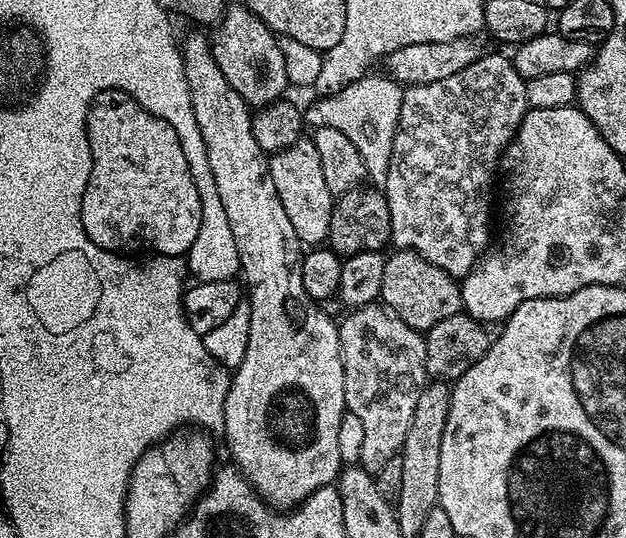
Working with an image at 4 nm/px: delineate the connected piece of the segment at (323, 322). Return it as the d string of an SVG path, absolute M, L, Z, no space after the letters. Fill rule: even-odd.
M190 34L181 39L180 49L184 72L188 76L188 92L192 92L192 108L200 123L200 136L204 136L212 176L216 176L216 186L236 238L241 273L246 274L244 286L250 307L248 352L244 352L244 360L233 371L224 404L224 439L234 457L231 458L233 465L249 480L250 487L271 507L285 512L299 506L321 486L331 485L344 466L342 414L344 418L347 409L338 327L335 319L330 319L322 311L325 309L304 292L304 244L296 236L296 228L292 228L284 204L280 204L276 184L272 184L269 157L260 144L256 144L256 136L252 136L251 107L247 106L240 92L228 84L224 72L220 72L211 39L202 34Z

